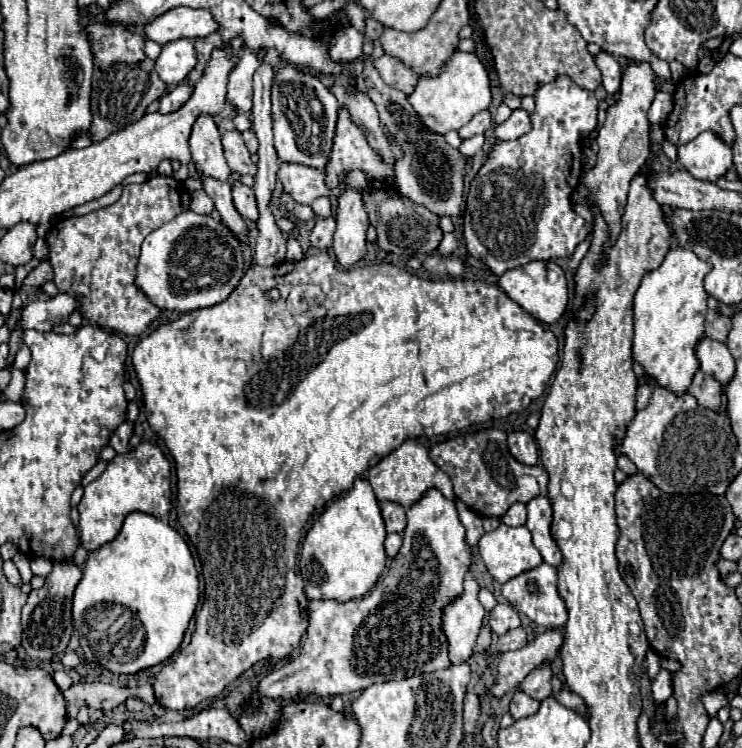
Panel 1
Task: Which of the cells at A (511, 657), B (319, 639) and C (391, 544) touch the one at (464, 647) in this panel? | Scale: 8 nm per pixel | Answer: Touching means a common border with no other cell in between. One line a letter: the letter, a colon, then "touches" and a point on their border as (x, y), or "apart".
A: apart
B: touches (442, 615)
C: apart

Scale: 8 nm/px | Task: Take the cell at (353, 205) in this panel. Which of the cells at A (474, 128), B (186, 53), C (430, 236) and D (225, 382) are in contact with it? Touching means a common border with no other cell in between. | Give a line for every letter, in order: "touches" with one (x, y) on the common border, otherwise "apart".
A: apart
B: apart
C: touches (364, 208)
D: touches (344, 267)

